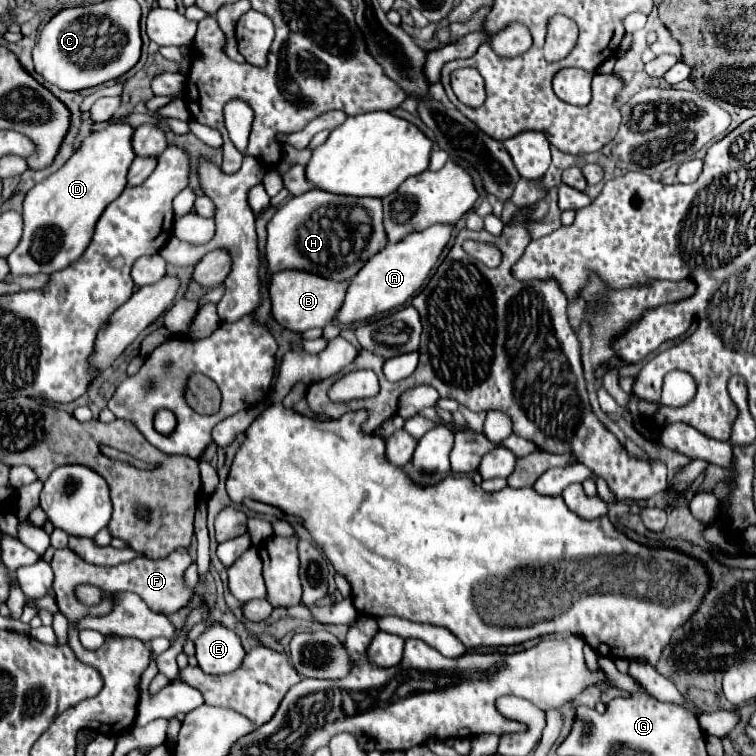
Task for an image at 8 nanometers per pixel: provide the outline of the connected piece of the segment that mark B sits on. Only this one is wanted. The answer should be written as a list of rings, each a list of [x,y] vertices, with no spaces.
[[[286,269],[286,271],[274,273],[270,281],[272,313],[282,327],[292,329],[296,333],[302,333],[314,327],[324,327],[336,317],[338,309],[342,307],[348,285],[350,281],[332,281],[300,269]]]

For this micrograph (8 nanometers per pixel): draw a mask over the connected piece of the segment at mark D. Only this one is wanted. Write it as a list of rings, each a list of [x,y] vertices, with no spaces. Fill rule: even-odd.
[[[112,123],[102,131],[90,133],[54,175],[26,193],[22,211],[24,235],[14,253],[6,257],[10,273],[50,275],[68,267],[84,253],[96,221],[126,187],[126,175],[136,157],[132,151],[132,135],[134,127],[130,123]]]

